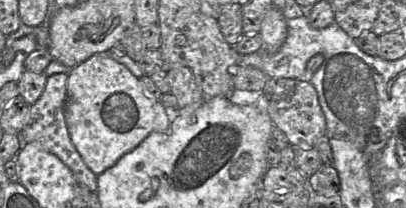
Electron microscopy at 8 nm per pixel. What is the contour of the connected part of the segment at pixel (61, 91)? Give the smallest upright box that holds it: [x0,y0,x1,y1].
[19,73,97,192]

